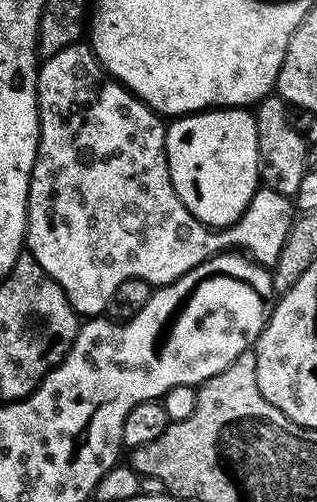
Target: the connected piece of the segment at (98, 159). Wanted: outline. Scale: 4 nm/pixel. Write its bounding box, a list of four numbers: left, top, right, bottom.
[25,42,297,318]

